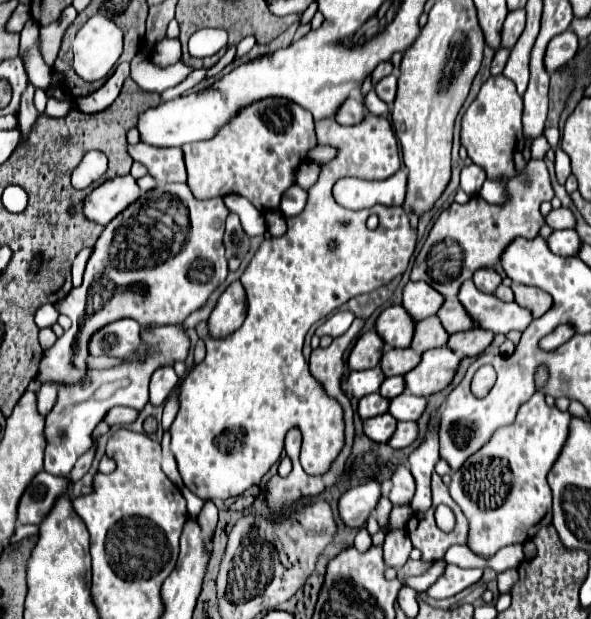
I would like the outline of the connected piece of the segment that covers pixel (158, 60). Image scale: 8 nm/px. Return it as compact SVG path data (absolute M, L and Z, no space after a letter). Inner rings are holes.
M163 38L155 52L153 52L153 64L155 66L167 66L181 60L181 42L179 38Z

